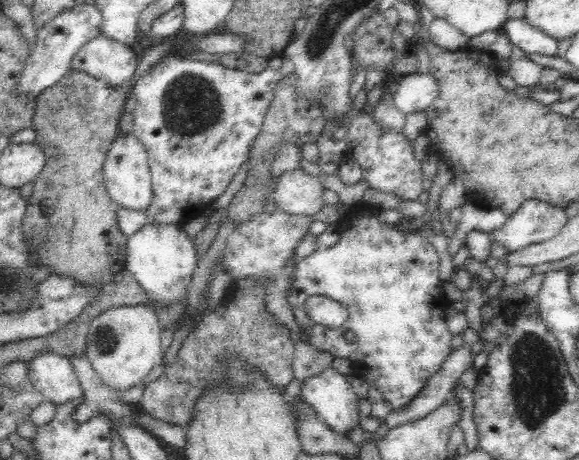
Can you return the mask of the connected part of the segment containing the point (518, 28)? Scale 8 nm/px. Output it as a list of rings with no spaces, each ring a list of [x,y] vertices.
[[[509,18],[503,26],[509,41],[521,48],[527,55],[554,56],[559,49],[559,40],[542,33],[524,18]]]

